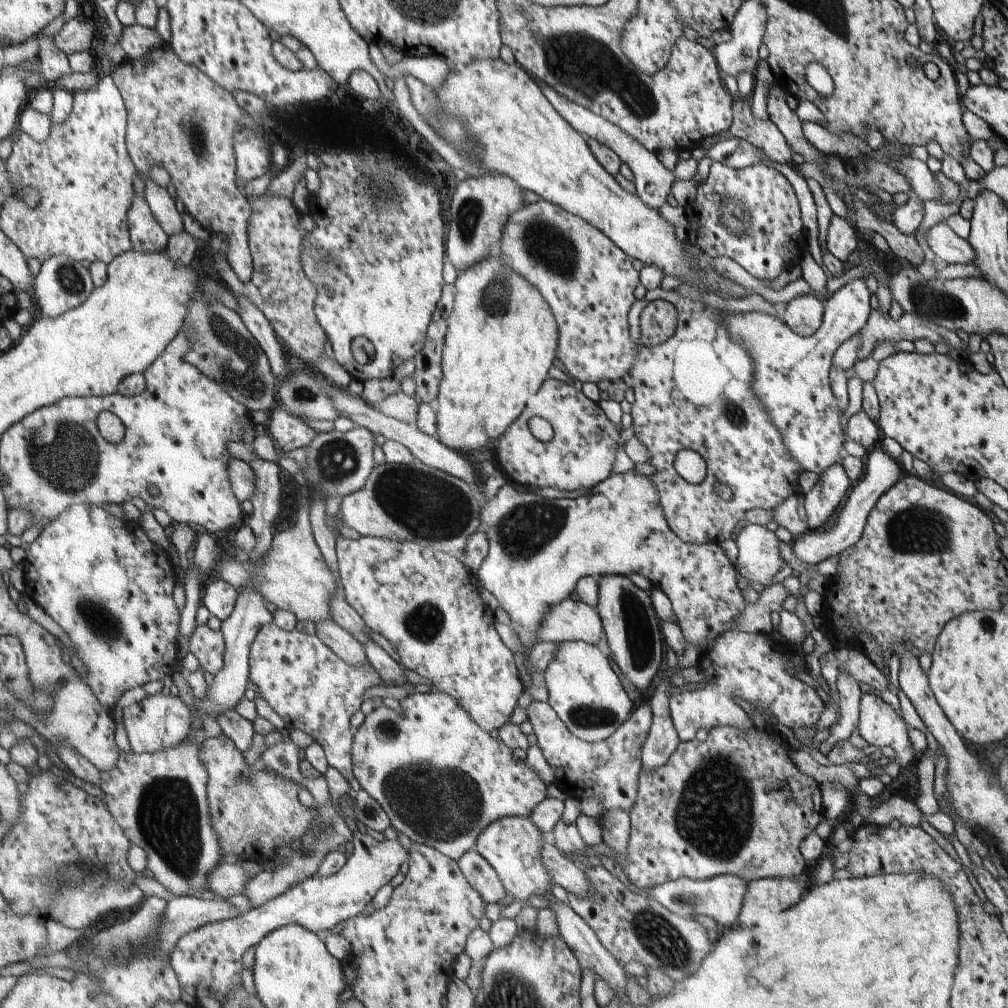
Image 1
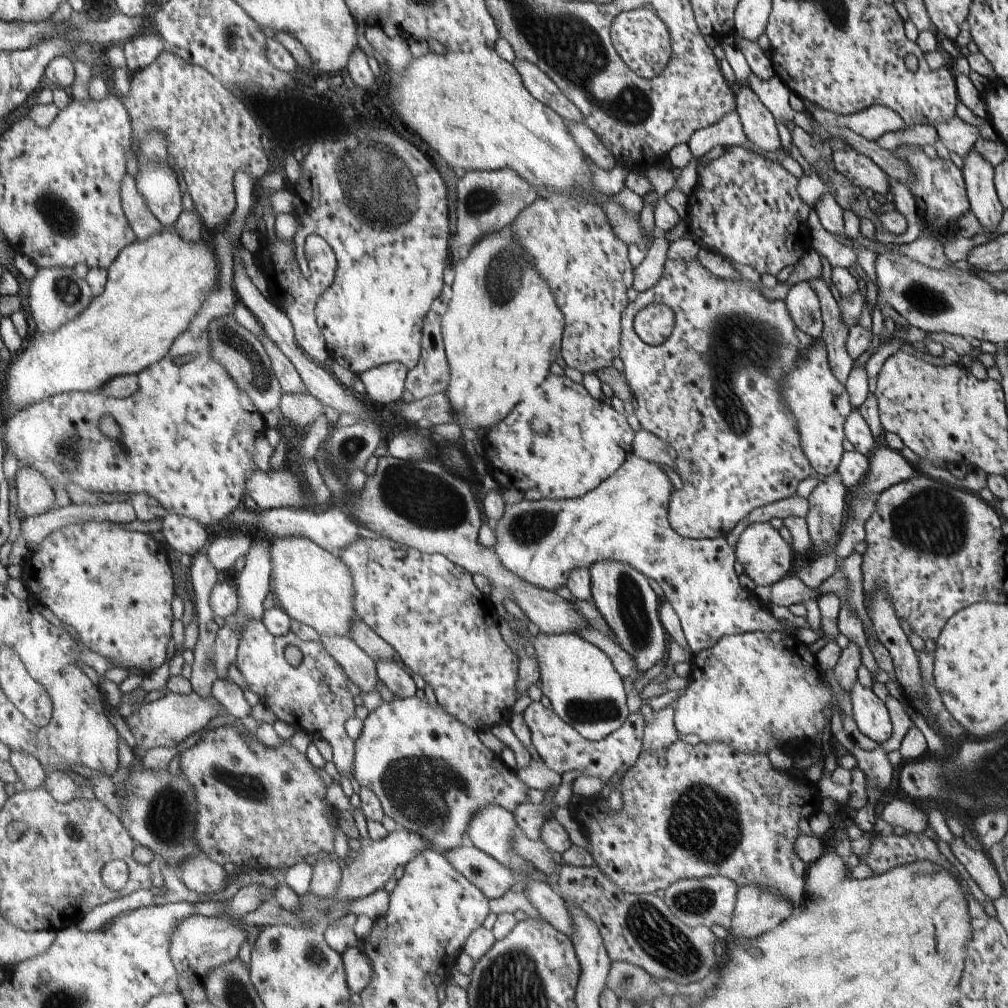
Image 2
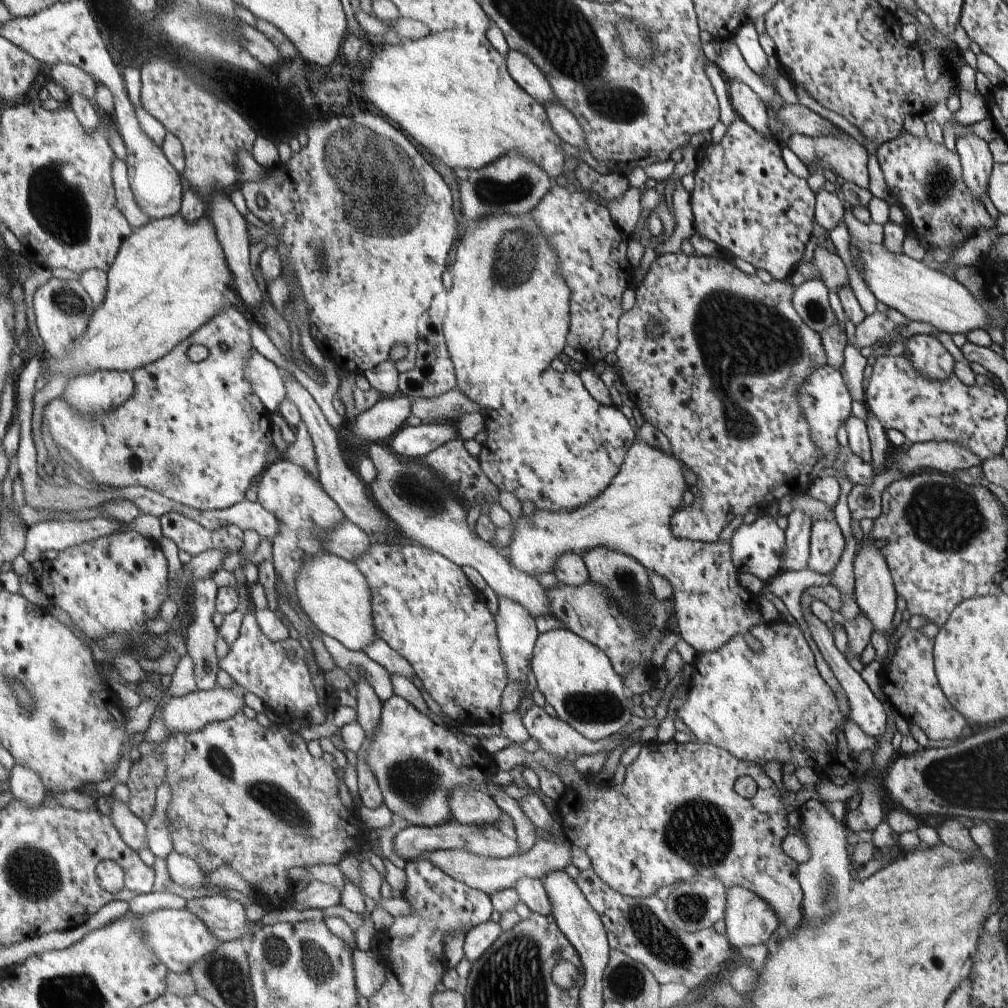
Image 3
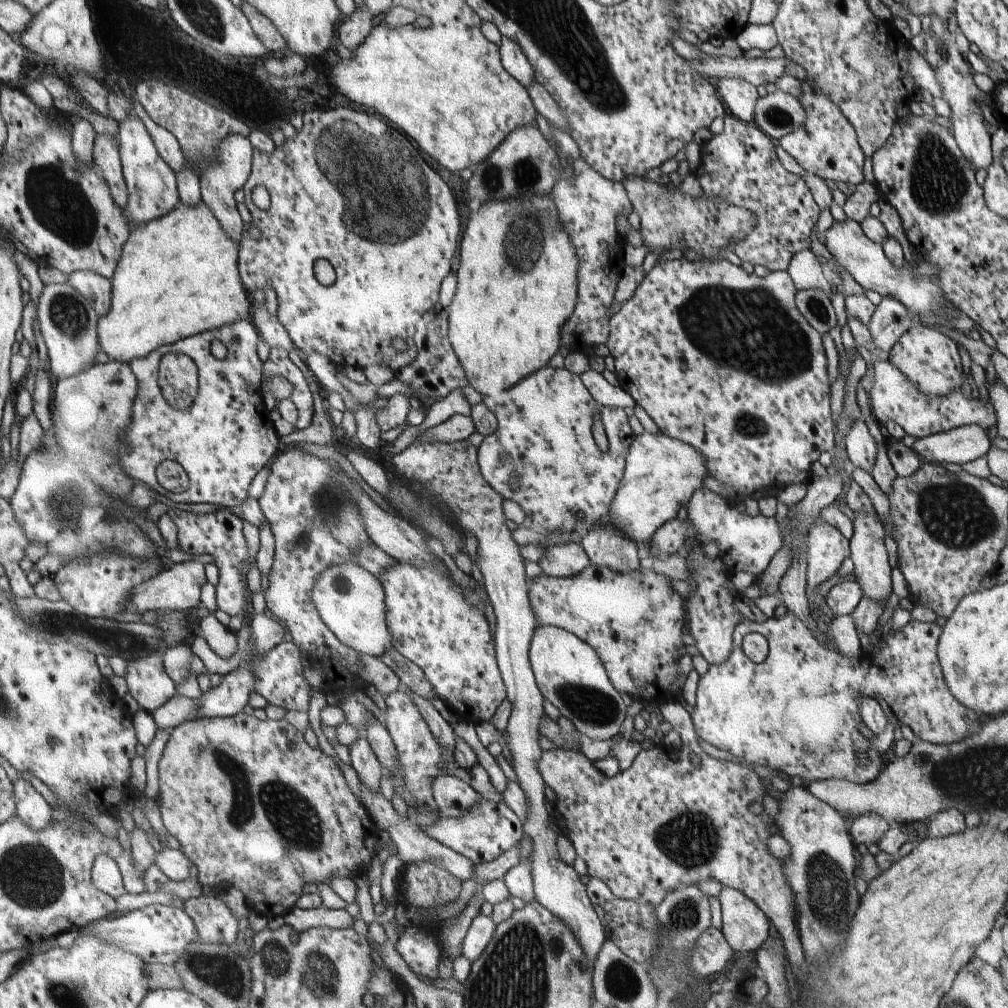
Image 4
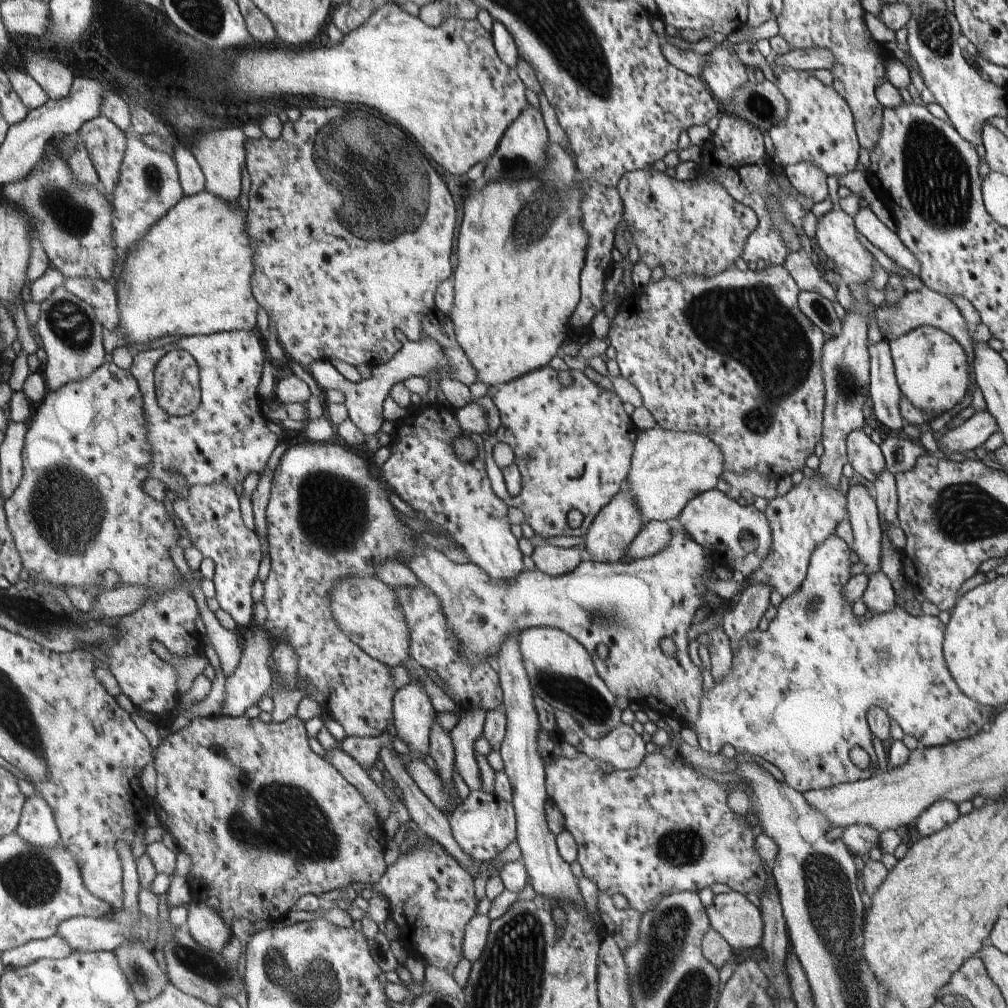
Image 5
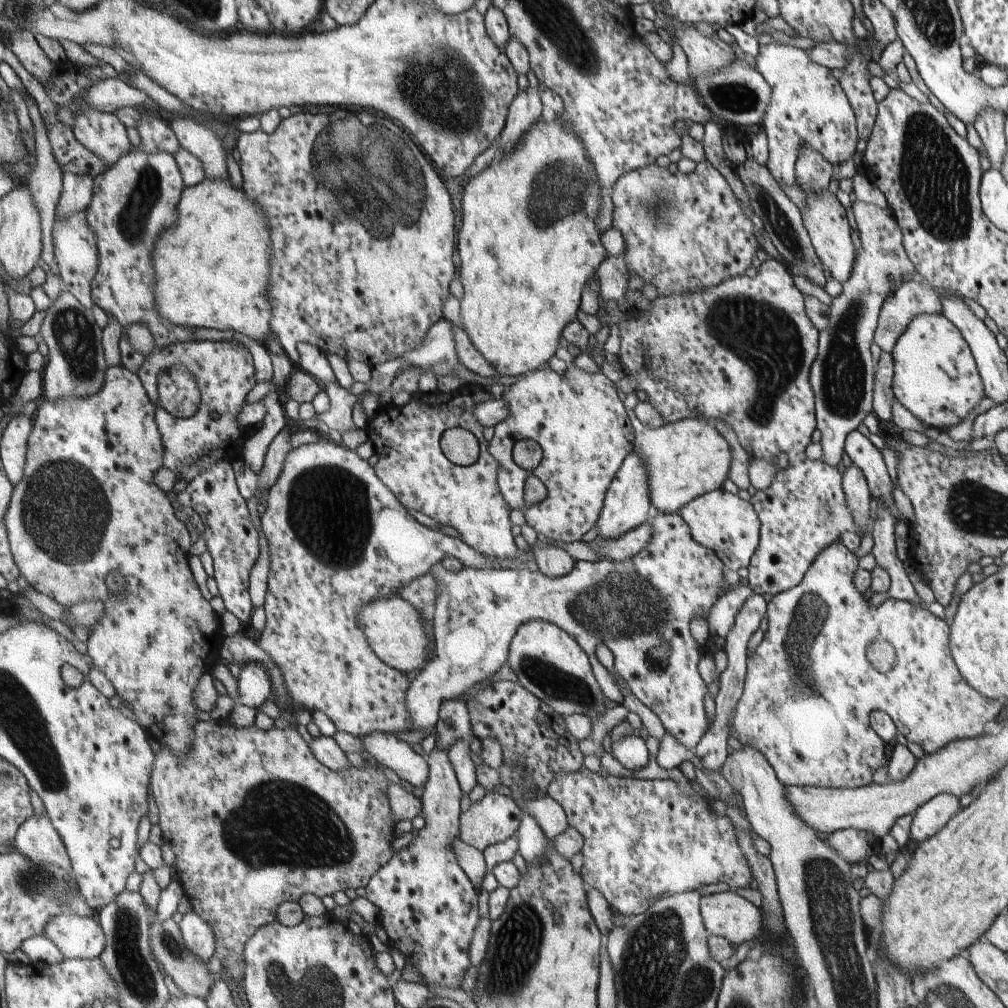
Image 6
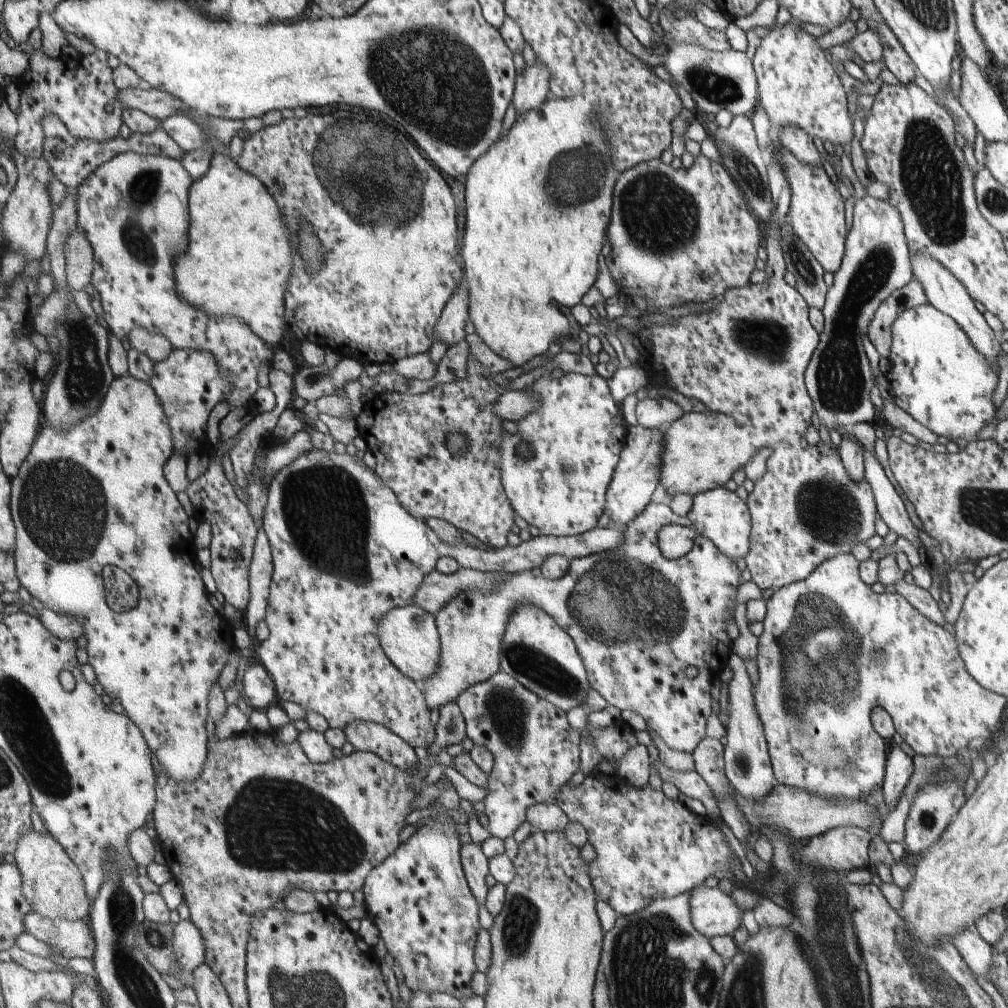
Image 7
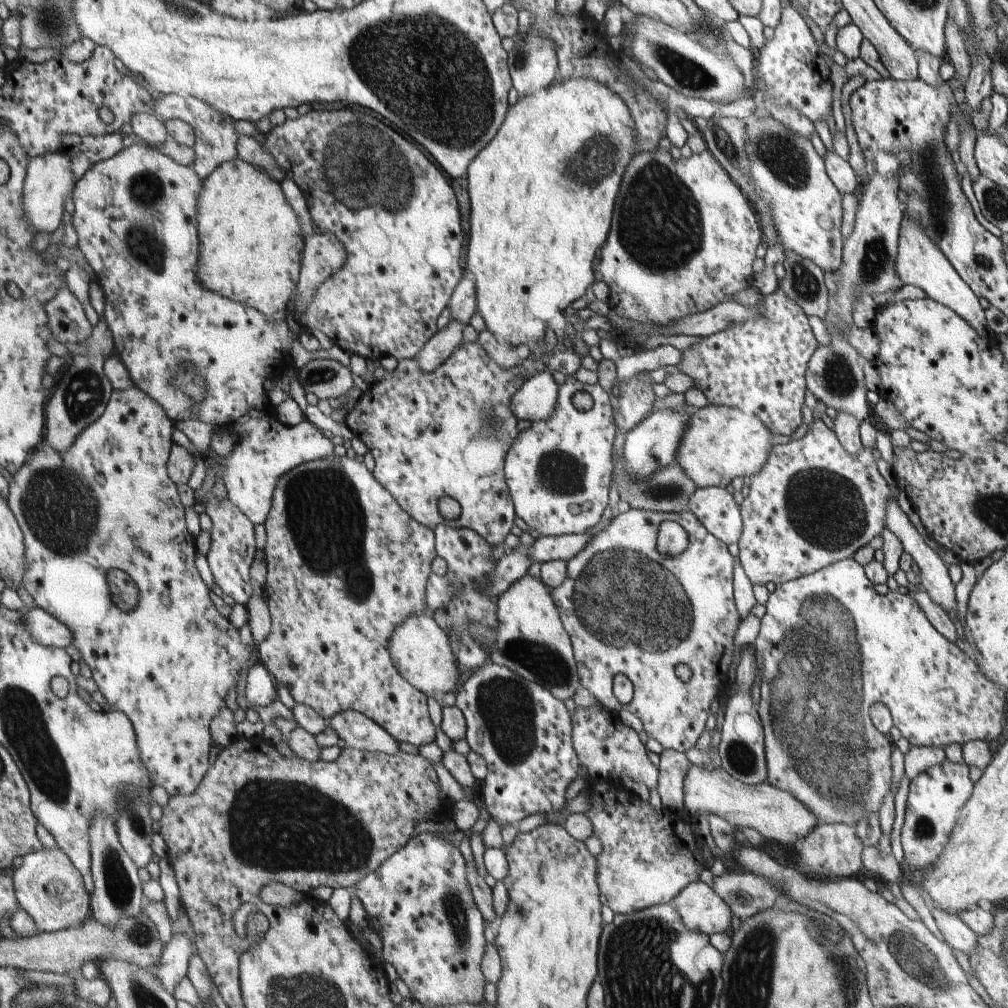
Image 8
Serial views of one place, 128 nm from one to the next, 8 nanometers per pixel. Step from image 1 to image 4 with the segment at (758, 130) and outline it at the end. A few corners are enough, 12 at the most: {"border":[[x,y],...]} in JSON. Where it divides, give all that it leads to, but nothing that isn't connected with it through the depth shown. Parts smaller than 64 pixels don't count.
{"border":[[742,78],[713,83],[729,114],[754,121],[758,90]]}

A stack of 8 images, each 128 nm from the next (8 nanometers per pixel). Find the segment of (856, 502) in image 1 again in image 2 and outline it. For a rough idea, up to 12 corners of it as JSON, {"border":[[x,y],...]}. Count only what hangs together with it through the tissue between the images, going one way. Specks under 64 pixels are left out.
{"border":[[878,448],[854,492],[881,494],[910,480],[916,465],[895,449]]}

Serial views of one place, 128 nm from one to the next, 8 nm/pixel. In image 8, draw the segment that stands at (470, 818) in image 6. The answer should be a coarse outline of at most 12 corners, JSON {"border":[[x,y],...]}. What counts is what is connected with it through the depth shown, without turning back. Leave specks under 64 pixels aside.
{"border":[[486,662],[454,704],[499,826],[566,806],[570,714]]}

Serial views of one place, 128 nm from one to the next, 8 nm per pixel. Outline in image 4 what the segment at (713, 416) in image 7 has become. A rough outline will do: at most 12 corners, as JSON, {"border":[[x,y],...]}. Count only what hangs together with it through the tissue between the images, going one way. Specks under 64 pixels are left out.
{"border":[[661,431],[636,435],[599,522],[647,550],[707,461]]}

